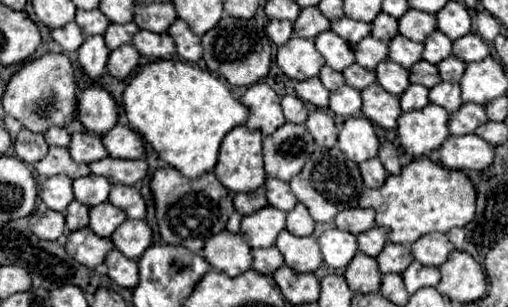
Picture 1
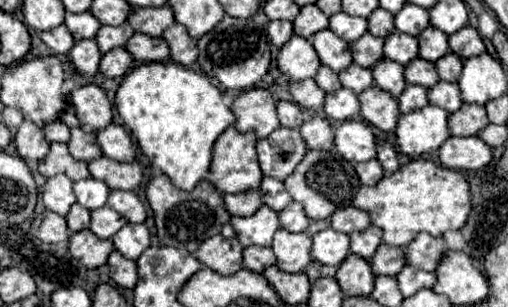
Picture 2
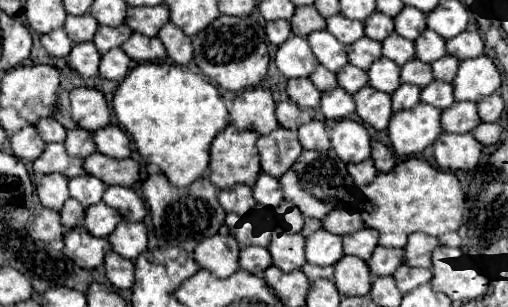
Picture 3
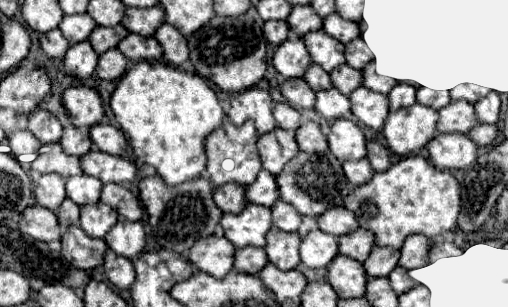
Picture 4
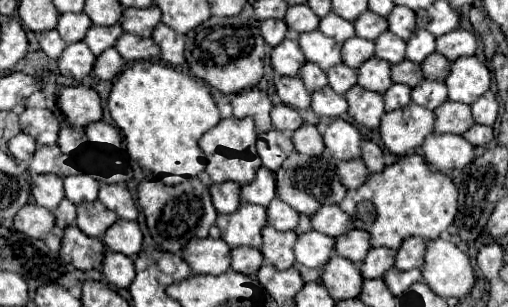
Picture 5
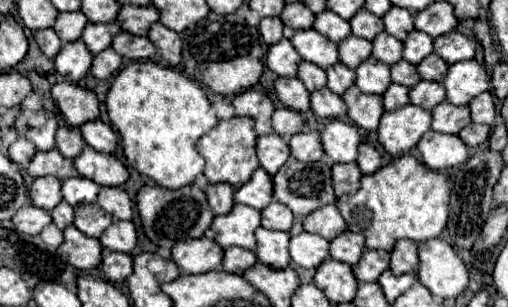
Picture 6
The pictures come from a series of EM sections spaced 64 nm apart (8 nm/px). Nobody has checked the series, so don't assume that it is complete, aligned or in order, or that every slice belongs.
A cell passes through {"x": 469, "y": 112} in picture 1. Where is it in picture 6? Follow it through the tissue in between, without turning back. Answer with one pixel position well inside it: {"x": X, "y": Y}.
{"x": 446, "y": 119}

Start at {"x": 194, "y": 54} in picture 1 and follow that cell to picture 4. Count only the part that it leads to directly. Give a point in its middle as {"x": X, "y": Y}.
{"x": 175, "y": 48}

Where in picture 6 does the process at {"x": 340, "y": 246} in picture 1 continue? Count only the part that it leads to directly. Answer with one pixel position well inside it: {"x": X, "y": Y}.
{"x": 309, "y": 251}

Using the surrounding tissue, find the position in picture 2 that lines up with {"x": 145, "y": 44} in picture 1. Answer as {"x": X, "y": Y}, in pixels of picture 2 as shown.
{"x": 142, "y": 46}

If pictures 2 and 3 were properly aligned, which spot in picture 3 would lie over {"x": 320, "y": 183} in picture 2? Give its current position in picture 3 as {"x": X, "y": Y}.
{"x": 318, "y": 183}

